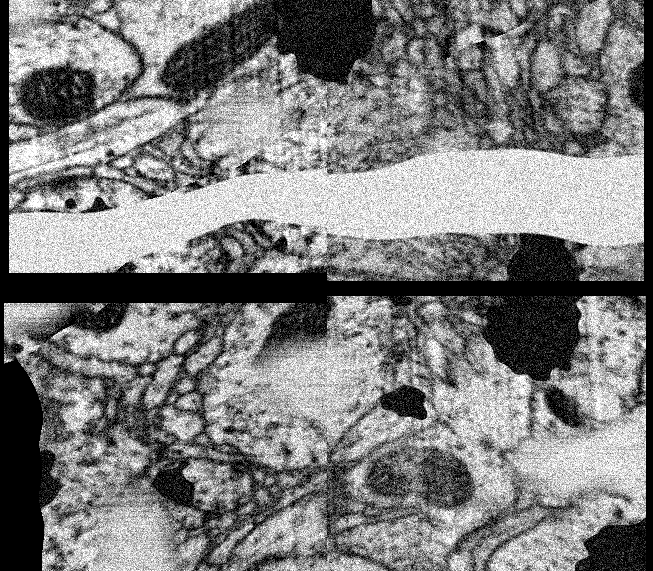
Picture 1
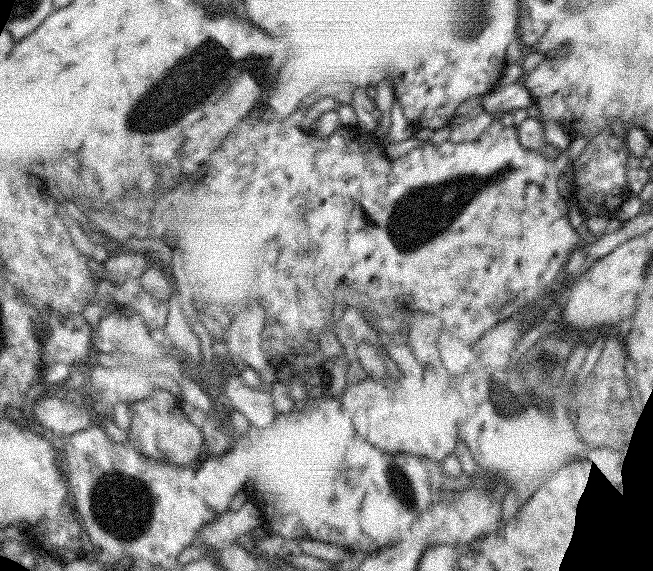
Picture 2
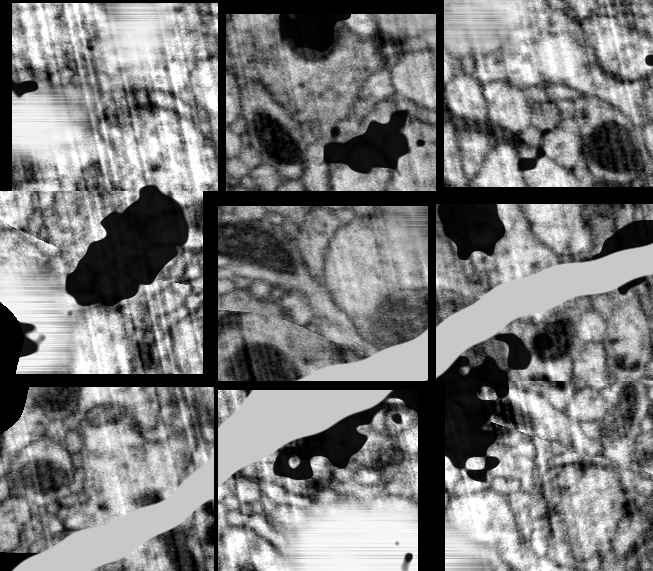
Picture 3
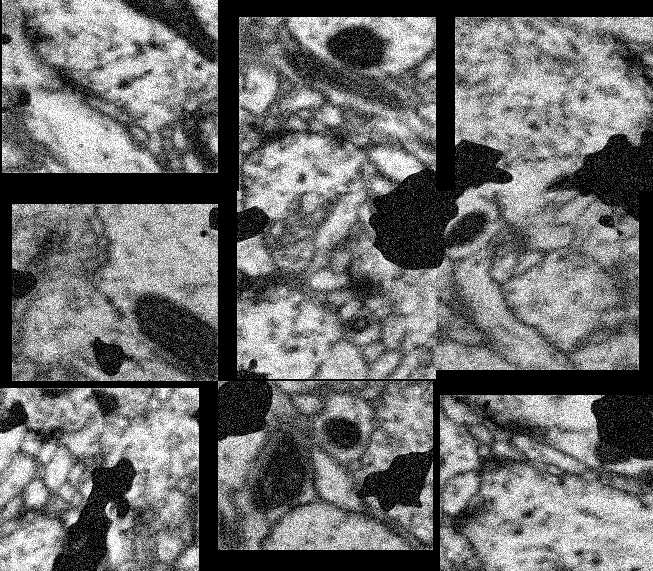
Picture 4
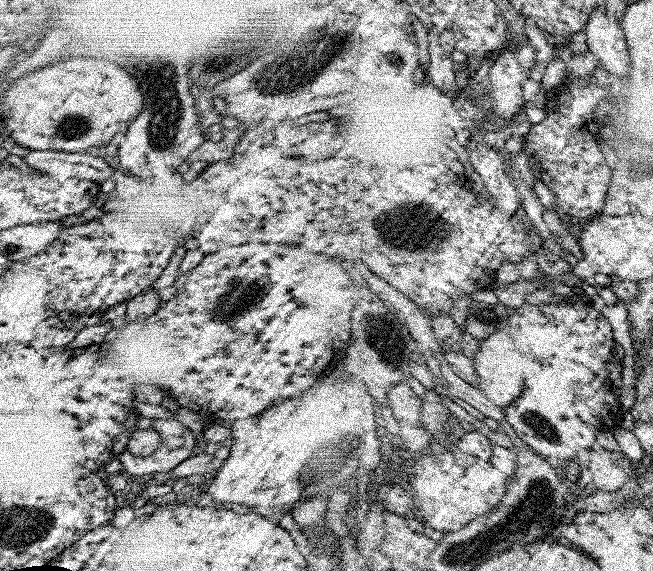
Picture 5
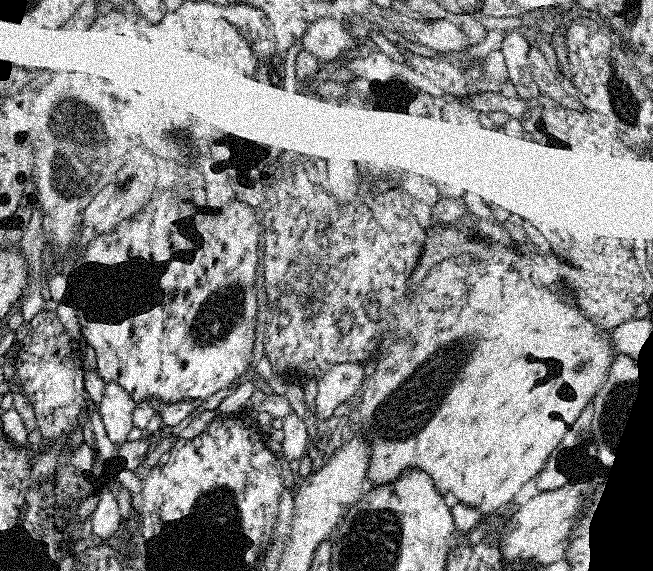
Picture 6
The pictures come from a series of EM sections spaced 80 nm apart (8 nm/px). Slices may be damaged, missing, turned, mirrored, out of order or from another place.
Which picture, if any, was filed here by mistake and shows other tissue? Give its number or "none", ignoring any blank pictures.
3

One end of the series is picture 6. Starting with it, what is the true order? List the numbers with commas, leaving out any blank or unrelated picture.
6, 1, 2, 4, 5

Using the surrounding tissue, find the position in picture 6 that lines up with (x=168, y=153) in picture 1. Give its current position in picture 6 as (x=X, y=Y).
(x=318, y=432)

